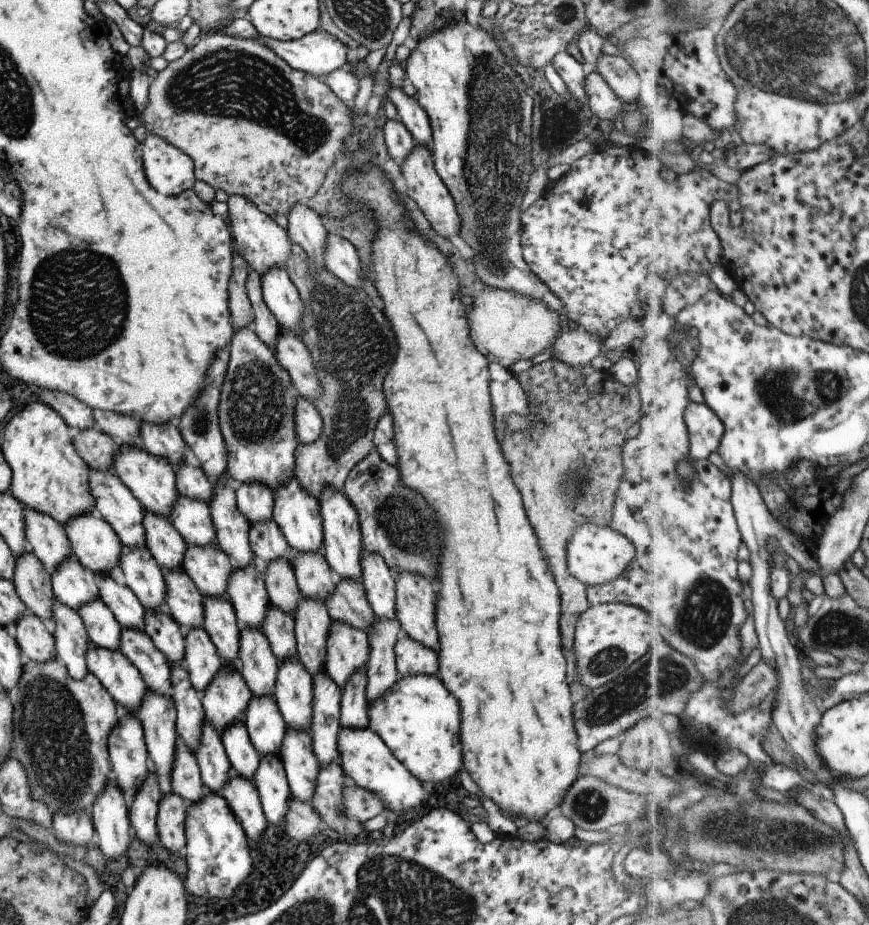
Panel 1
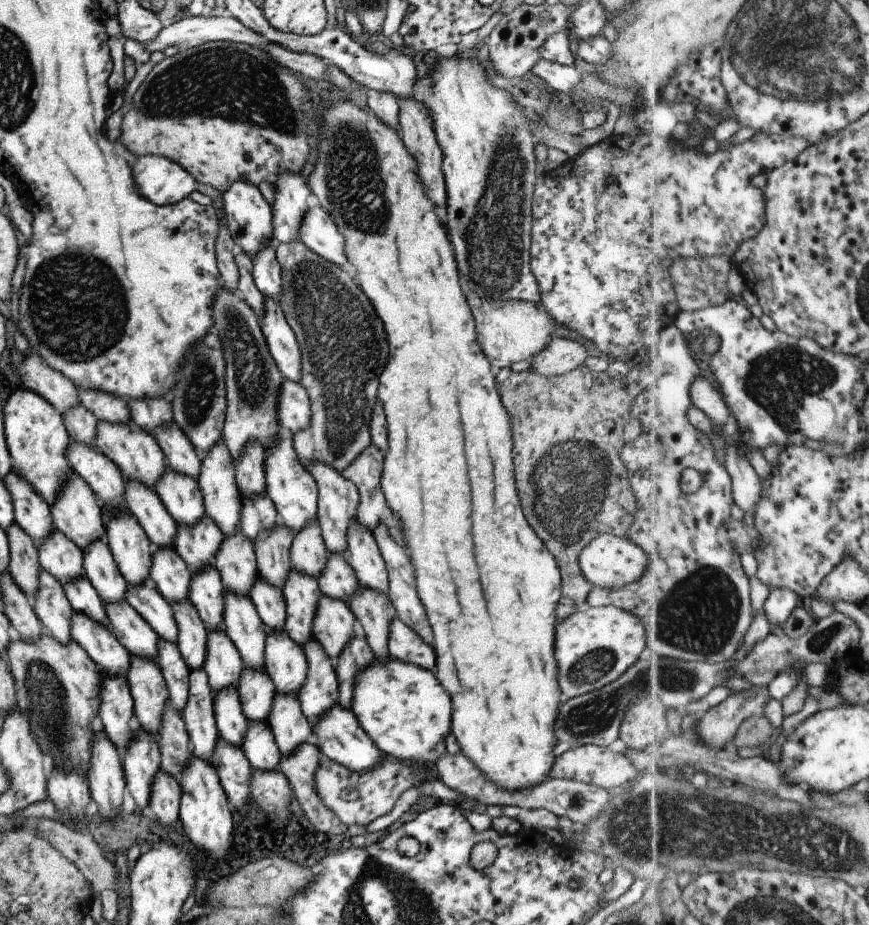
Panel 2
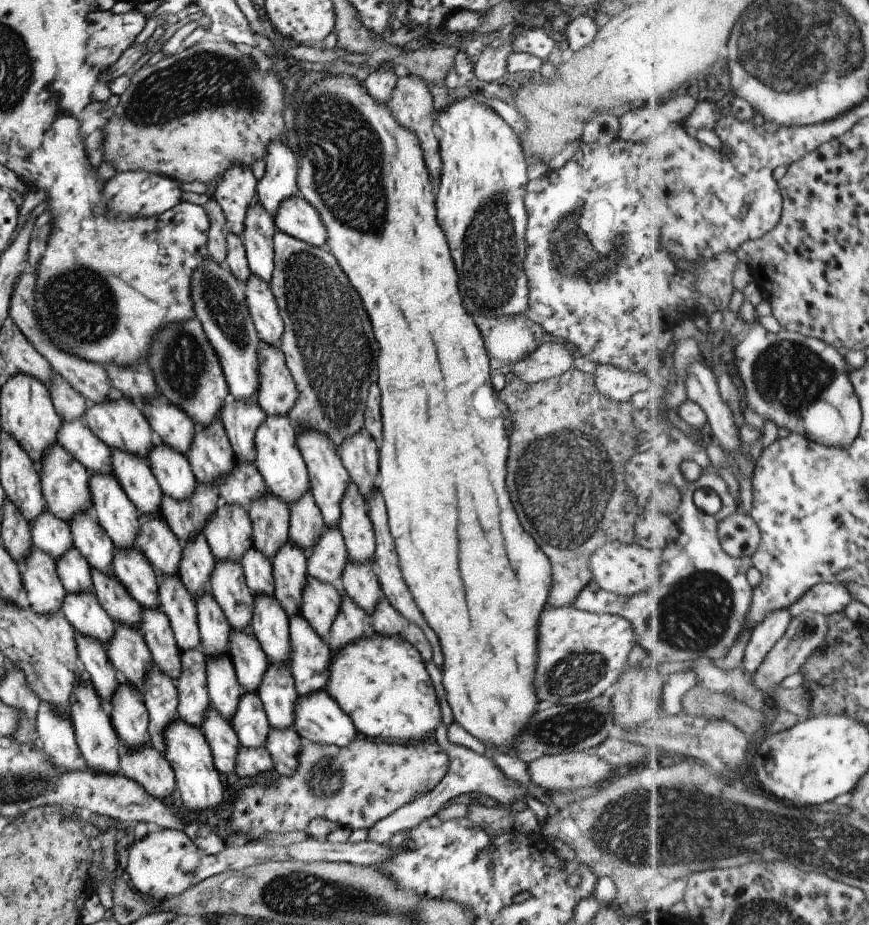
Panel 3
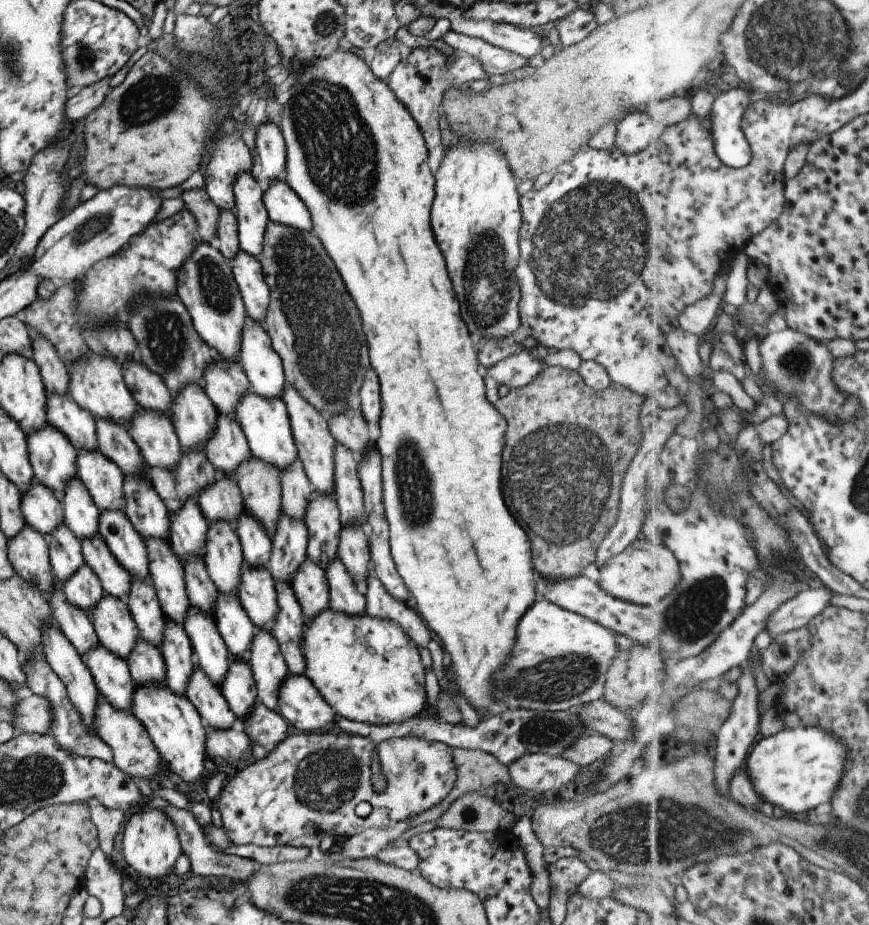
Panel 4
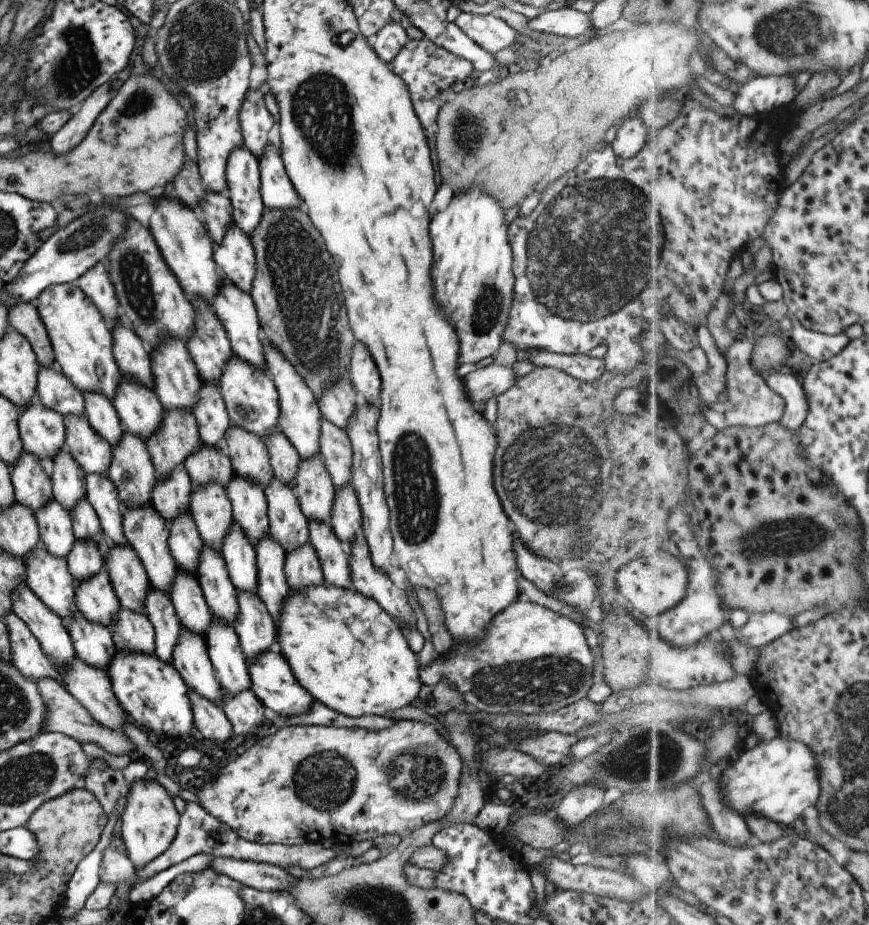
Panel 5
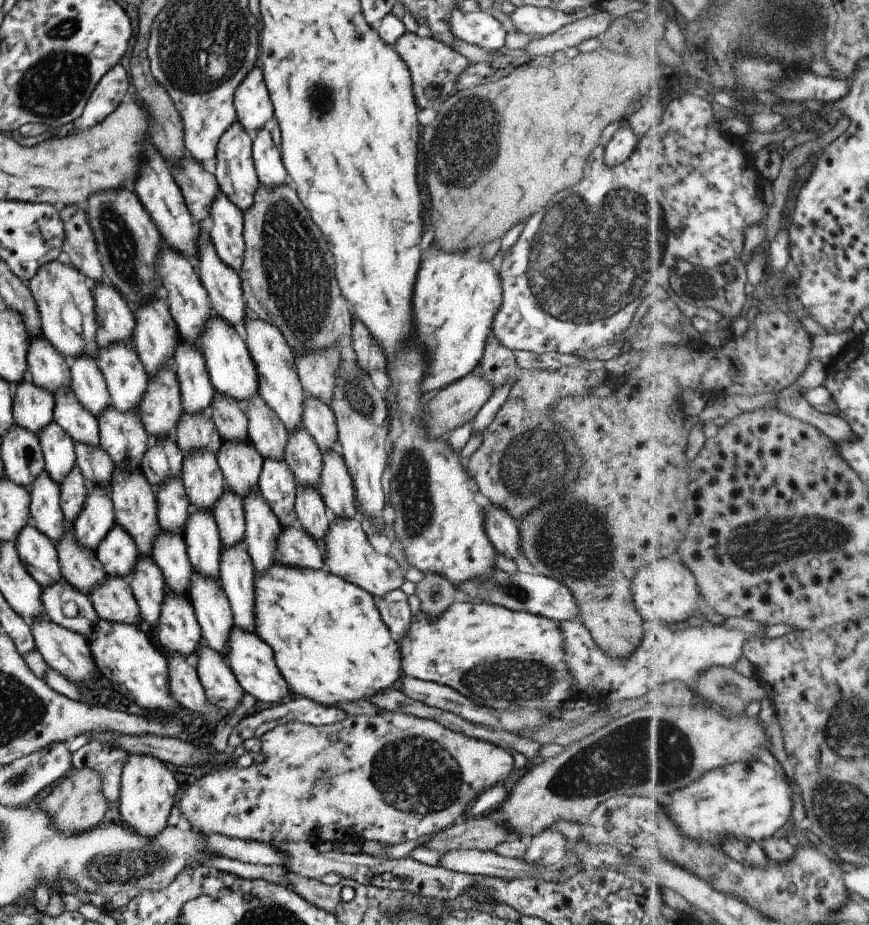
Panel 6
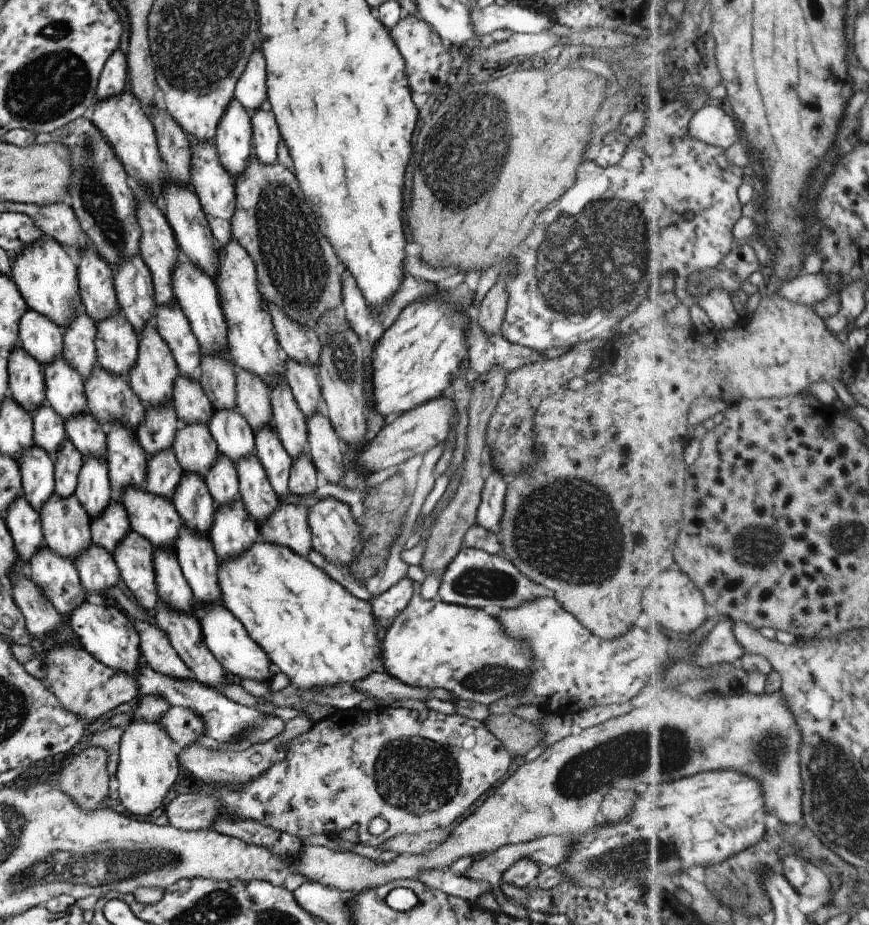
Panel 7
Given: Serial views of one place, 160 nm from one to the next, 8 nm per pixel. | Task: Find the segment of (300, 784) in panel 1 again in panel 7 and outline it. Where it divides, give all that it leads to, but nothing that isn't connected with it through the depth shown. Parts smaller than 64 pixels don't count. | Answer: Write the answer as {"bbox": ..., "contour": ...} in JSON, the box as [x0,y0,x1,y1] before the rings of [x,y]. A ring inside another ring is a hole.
{"bbox":[207,499,259,562],"contour":[[[241,499],[215,506],[207,535],[218,562],[241,554],[259,539],[257,522],[246,511]]]}

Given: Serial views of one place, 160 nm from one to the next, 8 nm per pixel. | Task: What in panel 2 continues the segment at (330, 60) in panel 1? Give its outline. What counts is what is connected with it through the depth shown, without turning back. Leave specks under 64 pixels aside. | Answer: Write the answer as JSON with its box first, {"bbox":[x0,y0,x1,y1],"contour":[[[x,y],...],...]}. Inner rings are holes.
{"bbox":[142,13,269,52],"contour":[[[205,13],[196,17],[187,17],[173,24],[161,27],[159,32],[148,41],[142,42],[143,48],[147,52],[154,50],[163,51],[167,46],[177,46],[178,50],[185,50],[198,44],[209,41],[233,41],[234,43],[248,44],[250,47],[262,48],[265,43],[269,43],[260,34],[245,28],[237,19],[227,15],[214,17]]]}

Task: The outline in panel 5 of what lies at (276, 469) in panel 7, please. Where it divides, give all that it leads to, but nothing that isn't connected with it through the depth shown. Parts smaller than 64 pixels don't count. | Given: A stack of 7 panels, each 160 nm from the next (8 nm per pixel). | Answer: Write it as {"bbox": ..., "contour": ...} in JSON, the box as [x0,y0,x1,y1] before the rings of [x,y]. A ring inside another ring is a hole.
{"bbox":[264,477,308,552],"contour":[[[271,477],[264,486],[268,535],[287,552],[308,540],[306,518],[301,512],[292,487]]]}

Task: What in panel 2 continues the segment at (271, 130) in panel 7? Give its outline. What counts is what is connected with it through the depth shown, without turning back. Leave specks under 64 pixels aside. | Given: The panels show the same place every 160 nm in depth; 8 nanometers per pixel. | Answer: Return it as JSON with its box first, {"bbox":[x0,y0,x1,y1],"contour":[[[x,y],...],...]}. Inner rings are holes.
{"bbox":[298,194,346,266],"contour":[[[309,194],[306,205],[305,214],[299,223],[298,239],[325,260],[343,266],[346,258],[342,234],[313,195]]]}

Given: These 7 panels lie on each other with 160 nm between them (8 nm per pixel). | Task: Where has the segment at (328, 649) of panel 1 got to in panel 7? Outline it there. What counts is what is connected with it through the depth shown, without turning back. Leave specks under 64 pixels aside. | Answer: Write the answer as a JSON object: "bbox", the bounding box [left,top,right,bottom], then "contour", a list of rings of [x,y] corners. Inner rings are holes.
{"bbox":[258,504,312,557],"contour":[[[285,504],[275,507],[258,525],[259,539],[284,546],[305,557],[312,548],[311,535],[306,523],[307,507]]]}

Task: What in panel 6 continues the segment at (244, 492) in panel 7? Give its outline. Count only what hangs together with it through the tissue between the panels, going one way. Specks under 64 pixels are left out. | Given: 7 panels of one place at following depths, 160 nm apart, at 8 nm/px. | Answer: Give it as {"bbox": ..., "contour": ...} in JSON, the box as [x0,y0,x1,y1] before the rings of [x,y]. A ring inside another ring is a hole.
{"bbox":[242,487,280,576],"contour":[[[253,487],[243,498],[244,537],[242,544],[252,562],[254,576],[275,563],[274,548],[280,524],[260,490]]]}

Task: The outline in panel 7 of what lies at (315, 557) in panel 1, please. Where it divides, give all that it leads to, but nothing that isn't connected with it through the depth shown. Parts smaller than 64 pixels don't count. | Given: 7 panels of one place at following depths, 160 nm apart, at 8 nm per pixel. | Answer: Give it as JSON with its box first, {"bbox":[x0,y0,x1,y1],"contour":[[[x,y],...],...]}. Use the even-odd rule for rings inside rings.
{"bbox":[234,366,272,428],"contour":[[[235,366],[234,389],[236,392],[234,410],[252,428],[272,426],[269,390],[266,384],[252,372]]]}

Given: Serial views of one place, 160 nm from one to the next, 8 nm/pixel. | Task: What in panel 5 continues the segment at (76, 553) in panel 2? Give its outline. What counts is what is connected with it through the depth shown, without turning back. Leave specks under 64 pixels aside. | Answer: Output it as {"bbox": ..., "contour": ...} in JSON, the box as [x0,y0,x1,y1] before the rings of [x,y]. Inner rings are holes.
{"bbox":[9,450,53,512],"contour":[[[22,450],[9,466],[14,500],[33,512],[53,499],[50,478],[43,471],[39,460],[37,455]]]}

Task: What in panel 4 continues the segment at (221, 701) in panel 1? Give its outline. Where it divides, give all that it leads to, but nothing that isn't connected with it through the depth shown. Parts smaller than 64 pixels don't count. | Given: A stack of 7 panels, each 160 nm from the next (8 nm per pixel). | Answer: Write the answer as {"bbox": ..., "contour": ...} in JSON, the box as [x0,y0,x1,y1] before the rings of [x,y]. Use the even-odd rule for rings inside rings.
{"bbox":[182,556,216,615],"contour":[[[188,556],[182,562],[185,590],[191,606],[214,615],[216,586],[209,578],[202,557]]]}

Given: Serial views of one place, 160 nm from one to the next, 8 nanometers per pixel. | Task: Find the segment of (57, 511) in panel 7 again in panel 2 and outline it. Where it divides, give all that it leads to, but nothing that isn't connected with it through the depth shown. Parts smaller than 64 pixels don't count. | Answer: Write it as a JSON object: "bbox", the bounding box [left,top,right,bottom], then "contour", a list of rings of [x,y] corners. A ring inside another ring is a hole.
{"bbox":[124,655,168,738],"contour":[[[129,655],[124,677],[132,698],[134,723],[158,738],[157,731],[168,690],[156,662]]]}

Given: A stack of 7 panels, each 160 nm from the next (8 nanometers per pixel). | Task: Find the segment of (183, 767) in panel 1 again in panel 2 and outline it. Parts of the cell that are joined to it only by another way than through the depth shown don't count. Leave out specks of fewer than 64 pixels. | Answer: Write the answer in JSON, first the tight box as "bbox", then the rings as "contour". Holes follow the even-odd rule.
{"bbox":[157,699,191,778],"contour":[[[165,699],[157,731],[160,768],[178,778],[180,770],[191,756],[190,742],[179,711]]]}

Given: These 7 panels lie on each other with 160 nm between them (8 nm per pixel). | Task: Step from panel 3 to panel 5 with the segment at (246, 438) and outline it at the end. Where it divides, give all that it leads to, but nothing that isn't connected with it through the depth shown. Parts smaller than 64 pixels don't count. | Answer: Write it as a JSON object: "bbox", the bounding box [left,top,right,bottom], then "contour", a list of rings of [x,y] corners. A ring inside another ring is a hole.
{"bbox":[184,295,232,384],"contour":[[[201,295],[188,300],[194,308],[194,331],[188,336],[184,343],[187,352],[191,355],[195,368],[202,382],[211,381],[218,384],[220,370],[224,367],[226,358],[232,354],[226,332],[213,312],[213,307]]]}

